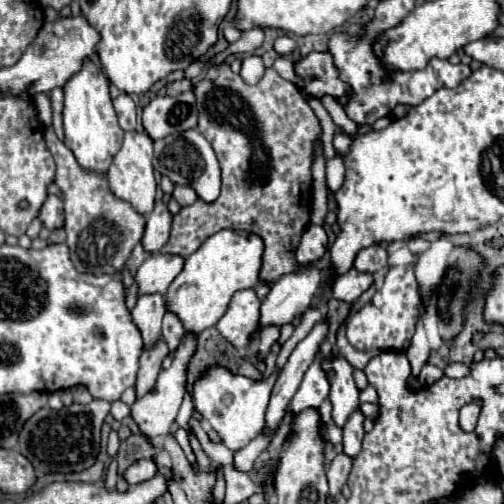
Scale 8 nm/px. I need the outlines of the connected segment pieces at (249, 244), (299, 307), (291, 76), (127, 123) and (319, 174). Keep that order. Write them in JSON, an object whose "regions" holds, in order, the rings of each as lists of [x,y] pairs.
{"regions":[[[[231,229],[211,235],[195,253],[185,259],[181,273],[167,287],[167,293],[163,295],[165,309],[177,315],[189,333],[201,333],[203,329],[213,327],[225,313],[235,291],[257,285],[261,255],[263,243],[257,239],[257,235]]],[[[301,267],[301,271],[283,275],[261,301],[259,329],[253,333],[253,339],[269,325],[283,327],[293,323],[315,299],[321,289],[321,271],[317,267]]],[[[279,57],[273,67],[275,67],[275,71],[277,71],[281,77],[285,77],[285,79],[289,79],[291,83],[295,83],[297,87],[301,87],[301,79],[297,79],[297,75],[295,75],[295,71],[293,71],[293,61],[291,61],[291,59]]],[[[121,93],[117,99],[113,99],[113,107],[119,117],[119,125],[123,131],[135,129],[135,103],[127,93]]],[[[321,147],[317,149],[317,159],[313,161],[313,205],[311,223],[323,225],[327,215],[327,183],[325,183],[325,159]]]]}

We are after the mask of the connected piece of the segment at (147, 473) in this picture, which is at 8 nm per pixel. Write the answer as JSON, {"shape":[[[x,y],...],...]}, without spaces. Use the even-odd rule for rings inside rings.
{"shape":[[[141,459],[137,463],[133,463],[131,467],[127,467],[127,471],[123,473],[123,479],[129,483],[129,485],[137,485],[141,481],[147,481],[151,477],[155,477],[157,473],[157,467],[151,459]]]}

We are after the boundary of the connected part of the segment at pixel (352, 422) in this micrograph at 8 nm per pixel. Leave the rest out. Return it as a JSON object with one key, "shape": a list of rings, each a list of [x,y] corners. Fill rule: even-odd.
{"shape":[[[355,411],[349,417],[349,423],[343,427],[343,453],[351,459],[355,459],[361,451],[361,441],[363,441],[363,413]]]}

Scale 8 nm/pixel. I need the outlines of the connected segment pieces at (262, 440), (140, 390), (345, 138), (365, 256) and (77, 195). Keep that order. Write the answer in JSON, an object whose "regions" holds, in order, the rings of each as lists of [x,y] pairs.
{"regions":[[[[263,429],[263,433],[257,435],[247,447],[235,451],[235,455],[233,455],[233,465],[235,465],[235,469],[241,471],[241,473],[249,473],[249,471],[253,469],[255,459],[257,459],[257,457],[261,455],[261,451],[271,443],[271,439],[273,439],[273,433]]],[[[159,341],[157,347],[153,347],[153,351],[143,351],[143,355],[139,359],[137,381],[135,381],[137,397],[143,397],[153,389],[157,375],[161,371],[161,361],[165,359],[165,355],[169,355],[169,349],[163,341]]],[[[337,133],[335,139],[333,139],[333,147],[335,147],[337,155],[347,155],[351,143],[353,143],[353,137],[347,135],[347,133]]],[[[371,245],[371,247],[365,247],[357,253],[355,257],[355,263],[353,267],[361,273],[375,273],[375,271],[381,271],[383,267],[387,267],[387,251],[383,245]]],[[[53,127],[45,129],[47,147],[55,157],[57,175],[55,185],[59,185],[65,197],[65,231],[67,231],[67,247],[81,261],[85,273],[93,275],[113,275],[121,271],[131,257],[133,247],[141,241],[145,229],[145,217],[137,215],[129,203],[109,195],[105,175],[93,175],[79,167],[75,155],[57,139]]]]}

